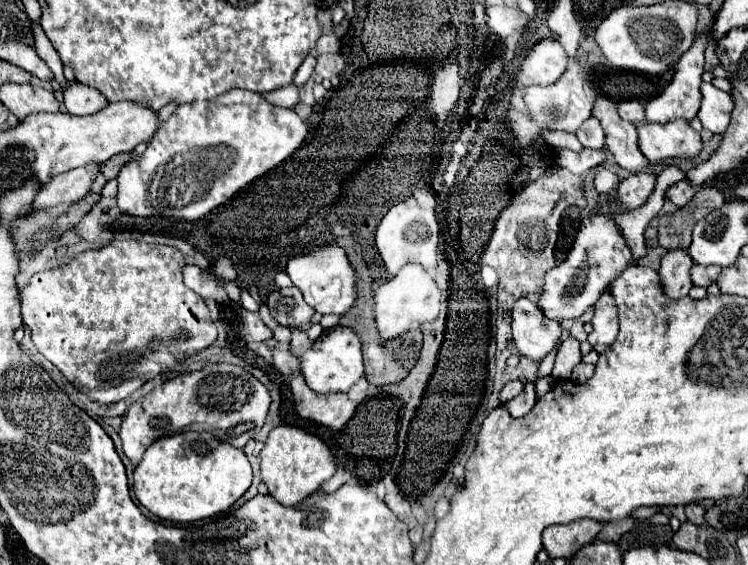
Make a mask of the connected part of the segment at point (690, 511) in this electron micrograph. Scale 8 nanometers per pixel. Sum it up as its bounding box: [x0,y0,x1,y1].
[685,503,705,525]

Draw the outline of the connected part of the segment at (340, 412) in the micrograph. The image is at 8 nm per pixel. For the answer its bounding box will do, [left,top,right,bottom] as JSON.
[291,373,355,429]

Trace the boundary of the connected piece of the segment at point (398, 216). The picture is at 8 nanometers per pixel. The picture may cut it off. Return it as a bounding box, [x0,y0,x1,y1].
[375,199,439,275]

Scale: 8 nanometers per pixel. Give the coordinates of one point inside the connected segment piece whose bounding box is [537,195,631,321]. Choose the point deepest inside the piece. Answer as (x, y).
(600, 253)

